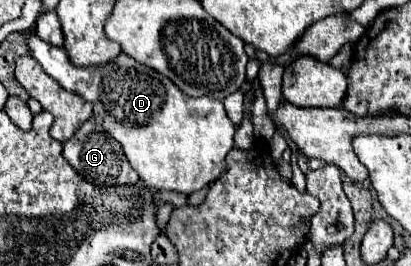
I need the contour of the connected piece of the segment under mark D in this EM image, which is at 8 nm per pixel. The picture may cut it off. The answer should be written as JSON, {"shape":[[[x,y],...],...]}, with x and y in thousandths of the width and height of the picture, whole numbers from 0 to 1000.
{"shape":[[[88,132],[68,139],[68,169],[78,184],[78,214],[102,244],[102,259],[112,259],[122,289],[131,289],[161,342],[185,350],[229,395],[234,462],[297,545],[302,583],[355,703],[462,733],[487,718],[496,695],[521,688],[550,643],[550,575],[569,553],[574,477],[555,447],[550,410],[530,372],[453,365],[409,289],[336,237],[307,199],[292,199],[282,222],[248,244],[185,252],[170,237],[161,184],[117,169]]]}

